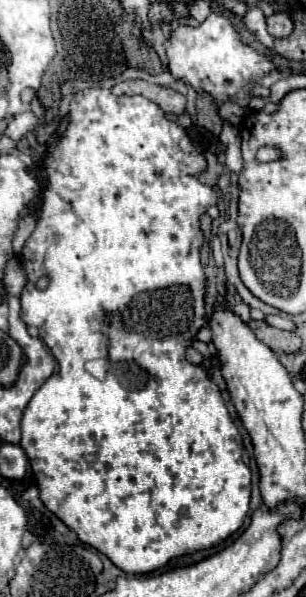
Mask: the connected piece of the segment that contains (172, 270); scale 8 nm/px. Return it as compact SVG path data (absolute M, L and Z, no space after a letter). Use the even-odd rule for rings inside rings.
M83 89L73 97L69 105L67 129L63 131L63 135L53 133L47 139L45 147L47 147L47 155L43 159L43 177L47 179L47 183L43 189L41 211L35 227L37 231L33 231L31 237L25 241L25 247L19 257L23 271L27 275L27 285L23 287L21 293L21 319L27 325L39 329L39 337L51 349L53 357L59 363L59 373L49 377L29 401L21 421L21 429L23 429L21 447L25 449L31 461L31 469L39 485L41 501L51 513L55 513L69 529L73 529L83 543L107 555L125 573L135 573L135 575L151 573L179 555L207 549L225 541L243 525L243 519L249 511L251 471L241 459L241 437L237 433L237 427L231 421L229 411L225 409L219 387L207 377L207 373L201 367L195 367L185 359L185 349L191 345L197 331L207 323L207 313L205 313L207 279L201 267L203 231L199 227L199 219L209 205L217 205L217 193L199 181L199 175L207 169L207 161L205 161L207 145L203 141L191 139L179 123L167 119L163 109L143 95L113 95L109 89ZM43 275L49 277L49 283L45 289L37 289L37 281ZM135 295L137 295L137 309L135 305L129 305ZM97 305L129 305L129 309L117 309L117 313L109 313L109 321L121 321L121 325L125 325L129 333L125 333L123 337L123 355L117 357L119 361L111 361L105 381L97 381L93 375L85 371L85 347L89 339L101 339L101 335L97 333L103 331L101 321L105 321L105 317L97 313ZM133 349L137 349L137 367L132 368L137 370L133 375L135 382L133 379L132 390L129 390L119 385L117 376L113 375L113 369L121 369L121 365L125 365L125 357L133 357Z

